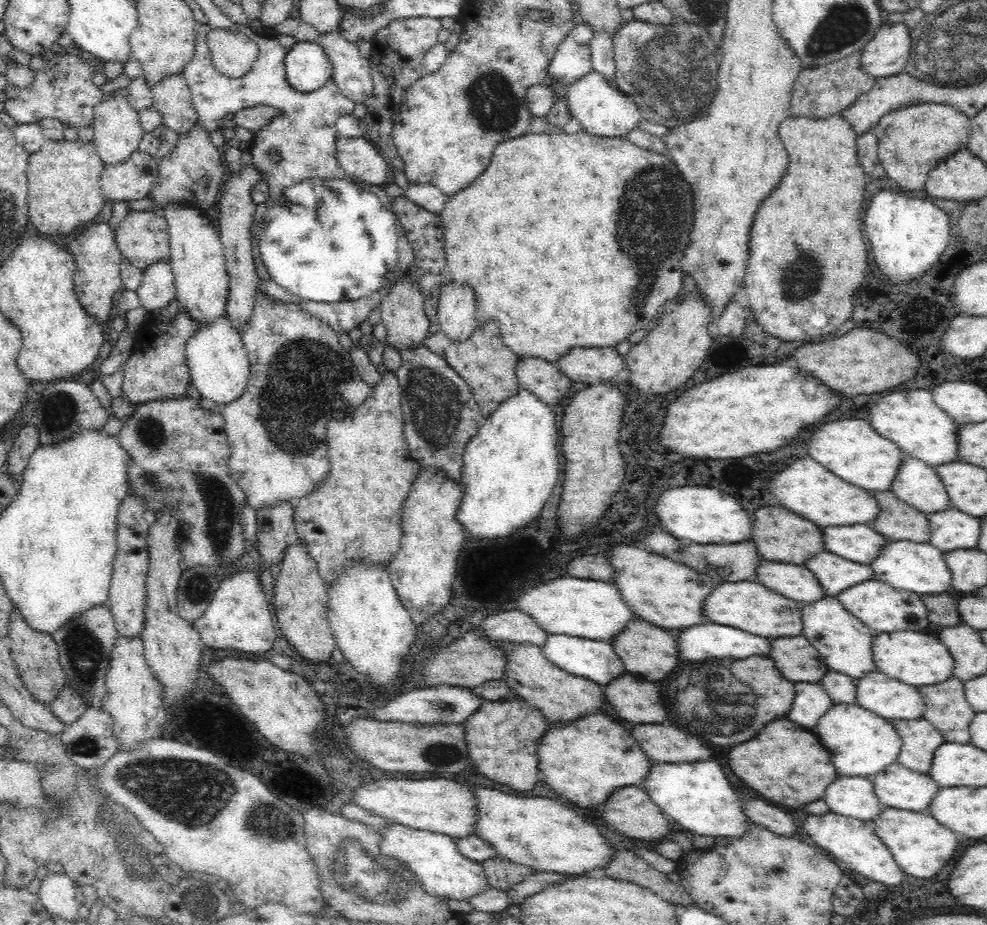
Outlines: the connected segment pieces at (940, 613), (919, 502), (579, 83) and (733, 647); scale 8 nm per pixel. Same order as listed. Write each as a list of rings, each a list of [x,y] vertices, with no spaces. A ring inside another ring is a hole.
[[[947,592],[920,594],[929,622],[948,627],[961,623],[958,601]]]
[[[910,457],[902,460],[896,474],[890,491],[906,504],[925,515],[951,508],[935,467]]]
[[[594,70],[584,74],[571,83],[565,94],[571,118],[576,120],[584,131],[593,136],[615,138],[627,135],[641,118],[641,112],[635,100],[618,89],[603,73]]]
[[[710,622],[680,629],[676,638],[676,654],[682,660],[704,660],[720,656],[744,658],[752,654],[768,654],[768,648],[768,640],[760,636]]]

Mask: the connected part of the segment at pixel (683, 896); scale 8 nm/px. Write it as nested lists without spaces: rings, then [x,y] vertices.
[[[613,850],[610,860],[602,868],[608,877],[627,881],[640,887],[648,888],[661,899],[674,905],[688,905],[691,902],[688,892],[680,883],[674,883],[664,873],[648,865],[644,859],[637,857],[633,851]]]

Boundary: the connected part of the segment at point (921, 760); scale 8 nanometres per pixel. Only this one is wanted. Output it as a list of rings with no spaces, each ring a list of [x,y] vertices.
[[[924,718],[918,720],[890,720],[900,736],[901,748],[896,762],[911,771],[928,775],[936,748],[944,743],[940,731]]]

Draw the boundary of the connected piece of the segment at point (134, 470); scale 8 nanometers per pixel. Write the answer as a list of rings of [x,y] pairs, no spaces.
[[[186,397],[180,398],[180,400],[154,400],[148,403],[140,403],[136,414],[130,416],[118,434],[120,446],[132,457],[132,468],[128,468],[128,485],[131,493],[139,493],[139,496],[145,498],[150,515],[154,514],[158,509],[164,508],[164,504],[168,504],[169,501],[179,505],[179,516],[183,517],[183,550],[181,552],[183,567],[190,568],[190,566],[196,566],[196,564],[203,564],[218,571],[221,566],[230,565],[241,558],[245,550],[245,538],[240,524],[240,510],[242,510],[242,506],[246,502],[246,496],[244,496],[244,491],[231,480],[228,474],[229,456],[232,452],[227,441],[224,425],[225,420],[219,410],[212,410],[212,412],[203,410],[196,399]]]

